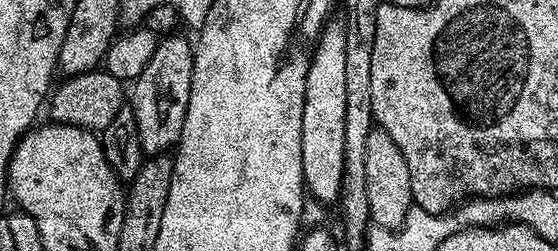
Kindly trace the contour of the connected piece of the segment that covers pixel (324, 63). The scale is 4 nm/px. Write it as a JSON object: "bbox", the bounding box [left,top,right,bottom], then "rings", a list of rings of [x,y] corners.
{"bbox":[302,25,346,204],"rings":[[[343,25],[324,26],[304,85],[302,168],[305,189],[323,204],[335,203],[340,197],[345,172],[346,38]]]}

